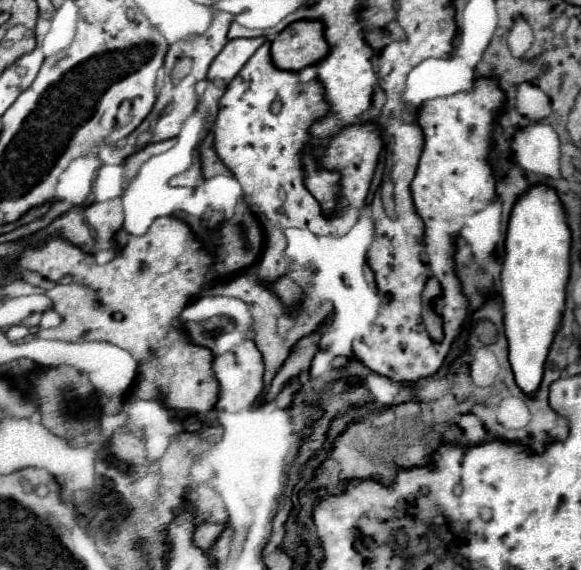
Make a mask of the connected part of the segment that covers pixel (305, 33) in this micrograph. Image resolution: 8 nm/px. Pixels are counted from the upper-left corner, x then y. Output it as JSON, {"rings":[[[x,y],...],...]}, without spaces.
{"rings":[[[301,19],[283,29],[271,43],[271,57],[275,67],[287,71],[301,71],[327,55],[325,25],[321,21]]]}

